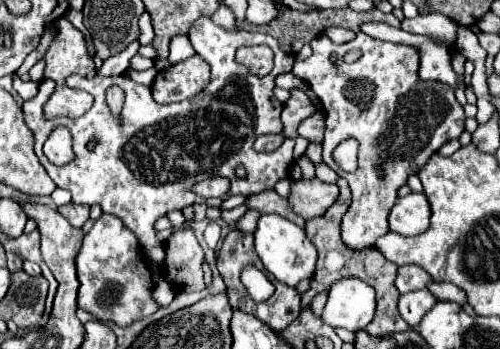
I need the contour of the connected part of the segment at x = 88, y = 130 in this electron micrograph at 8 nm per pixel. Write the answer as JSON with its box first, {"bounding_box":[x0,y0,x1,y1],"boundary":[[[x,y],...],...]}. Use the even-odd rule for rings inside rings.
{"bounding_box":[22,16,294,264],"boundary":[[[200,16],[188,30],[188,38],[196,54],[200,54],[212,68],[210,84],[190,100],[178,104],[156,104],[150,88],[134,82],[126,74],[120,76],[68,76],[66,84],[70,88],[80,88],[92,94],[92,108],[80,118],[54,118],[48,120],[42,116],[42,104],[50,98],[54,80],[42,80],[40,92],[22,104],[24,122],[34,134],[34,152],[46,168],[48,176],[58,188],[70,190],[74,204],[98,204],[102,212],[120,216],[124,224],[136,234],[140,246],[150,260],[162,264],[164,248],[156,238],[154,222],[160,216],[166,216],[170,210],[182,210],[196,202],[206,202],[212,208],[218,208],[222,198],[202,198],[190,192],[190,188],[206,178],[224,176],[232,182],[228,194],[252,196],[264,190],[274,188],[274,184],[288,176],[290,164],[294,162],[292,150],[294,140],[286,138],[280,148],[274,152],[256,152],[254,140],[262,134],[282,134],[282,102],[274,98],[274,80],[278,74],[290,72],[294,66],[294,56],[280,50],[278,42],[260,32],[246,30],[224,30],[214,24],[210,16]],[[266,44],[274,52],[274,68],[268,76],[260,78],[252,74],[244,64],[234,60],[234,54],[240,46]],[[108,86],[120,86],[126,94],[122,112],[114,118],[106,104]],[[56,126],[66,126],[74,138],[76,158],[66,166],[54,166],[42,152],[42,144]],[[90,138],[98,138],[98,146],[88,150]],[[238,164],[246,166],[246,178],[236,178],[234,170]]]}

